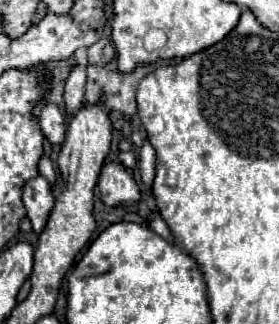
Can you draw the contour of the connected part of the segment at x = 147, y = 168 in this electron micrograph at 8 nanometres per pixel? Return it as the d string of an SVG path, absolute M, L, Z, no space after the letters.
M144 140L144 146L140 150L140 158L138 158L138 168L140 168L140 176L142 176L142 182L146 188L152 186L152 180L154 180L154 148L150 146L148 140Z

